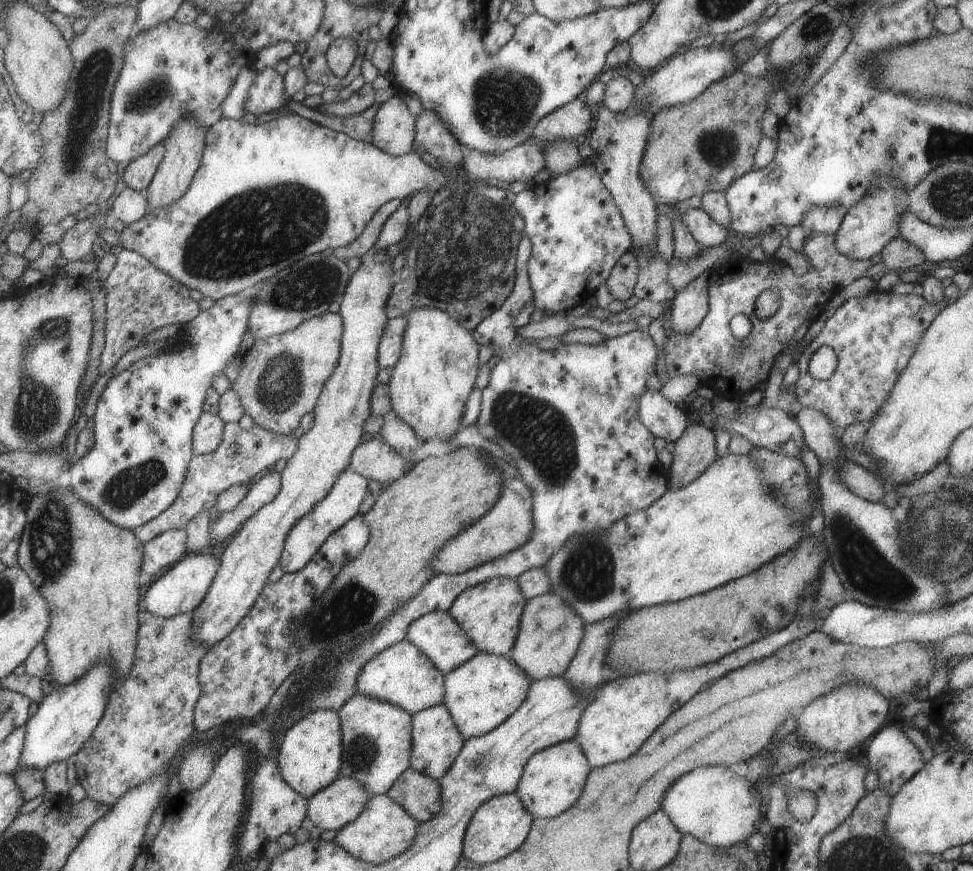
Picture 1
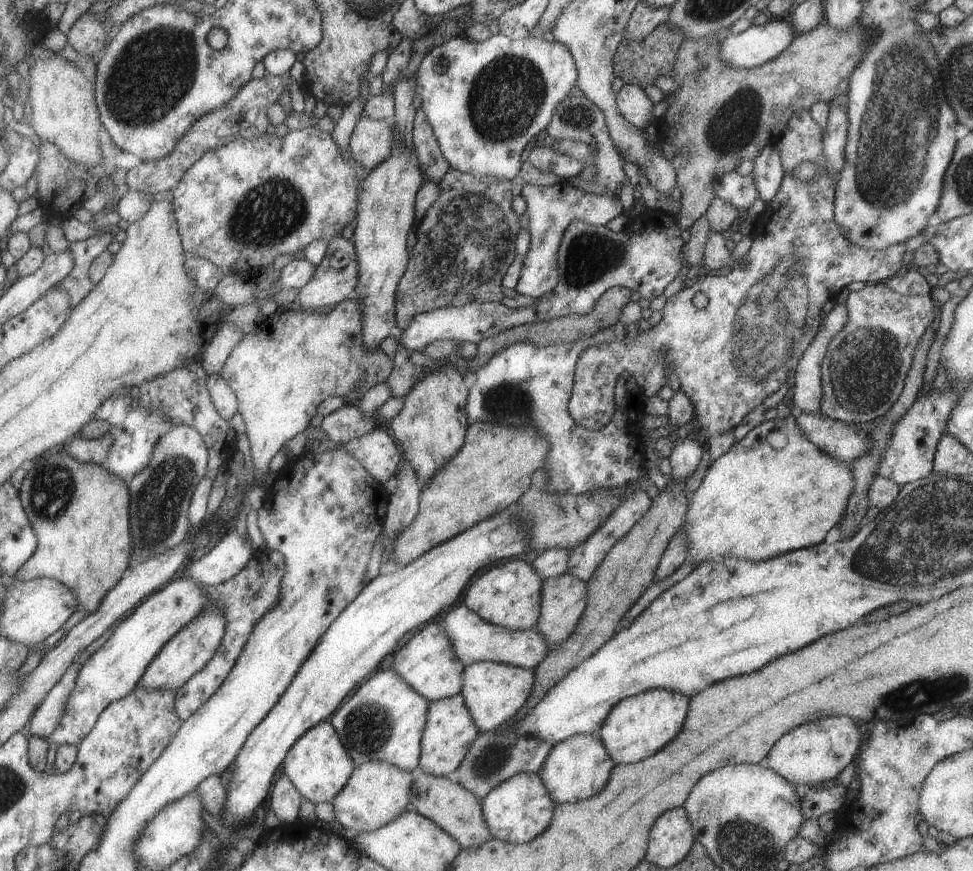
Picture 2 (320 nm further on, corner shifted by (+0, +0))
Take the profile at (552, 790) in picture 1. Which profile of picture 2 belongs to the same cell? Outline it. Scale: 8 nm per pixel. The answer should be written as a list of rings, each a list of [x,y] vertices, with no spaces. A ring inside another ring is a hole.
[[[575,734],[553,746],[538,773],[541,784],[545,786],[552,802],[577,802],[597,794],[613,768],[611,758],[607,756],[596,734]]]

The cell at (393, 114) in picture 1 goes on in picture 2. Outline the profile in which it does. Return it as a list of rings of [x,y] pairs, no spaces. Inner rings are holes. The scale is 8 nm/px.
[[[359,119],[348,141],[351,158],[365,168],[366,172],[379,166],[393,150],[393,129],[391,120]]]

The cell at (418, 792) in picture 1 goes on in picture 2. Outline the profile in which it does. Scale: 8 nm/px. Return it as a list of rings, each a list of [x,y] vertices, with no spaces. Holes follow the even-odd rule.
[[[417,766],[412,772],[411,787],[409,790],[409,803],[417,810],[420,816],[433,822],[444,830],[460,847],[473,848],[491,839],[491,834],[485,826],[483,814],[481,814],[480,801],[467,792],[458,783],[453,784],[446,777],[435,777],[426,774]]]

